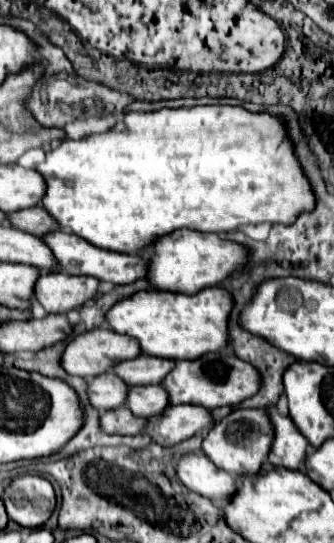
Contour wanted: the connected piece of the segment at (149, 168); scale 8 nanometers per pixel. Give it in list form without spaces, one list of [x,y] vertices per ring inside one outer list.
[[[193,106],[193,108],[177,108],[177,110],[157,110],[157,112],[127,112],[123,120],[115,122],[115,126],[105,132],[105,134],[91,134],[83,140],[63,140],[57,148],[47,152],[45,162],[37,166],[37,172],[47,182],[47,192],[43,196],[43,206],[53,214],[63,230],[69,230],[95,246],[101,246],[105,250],[113,252],[123,252],[123,254],[141,254],[147,246],[153,246],[159,238],[165,234],[171,234],[173,230],[179,228],[189,228],[197,232],[233,232],[239,226],[247,224],[261,224],[261,222],[271,222],[271,224],[293,224],[297,220],[297,214],[303,214],[307,210],[315,210],[317,198],[311,188],[309,178],[305,176],[297,154],[295,146],[287,134],[285,122],[279,116],[273,116],[269,112],[249,112],[241,106]]]

